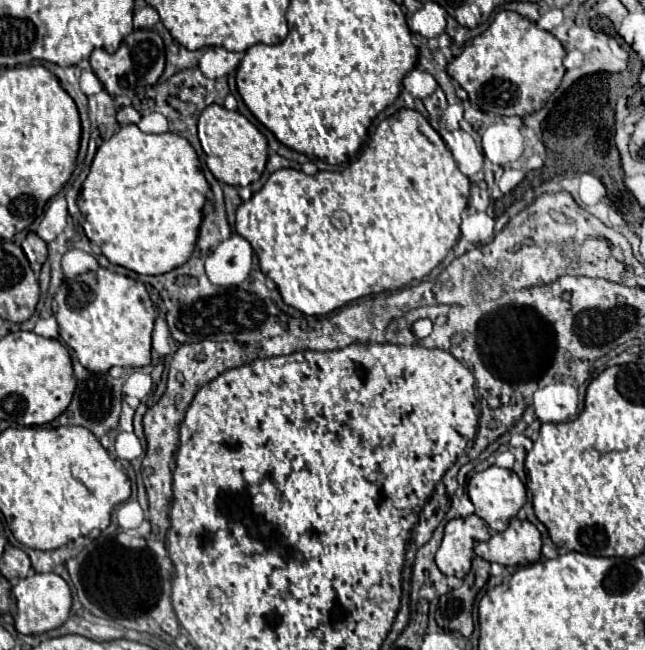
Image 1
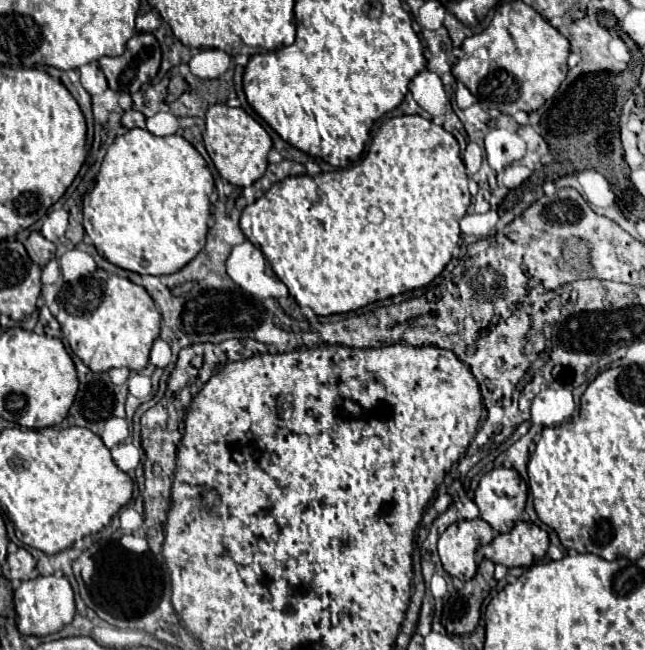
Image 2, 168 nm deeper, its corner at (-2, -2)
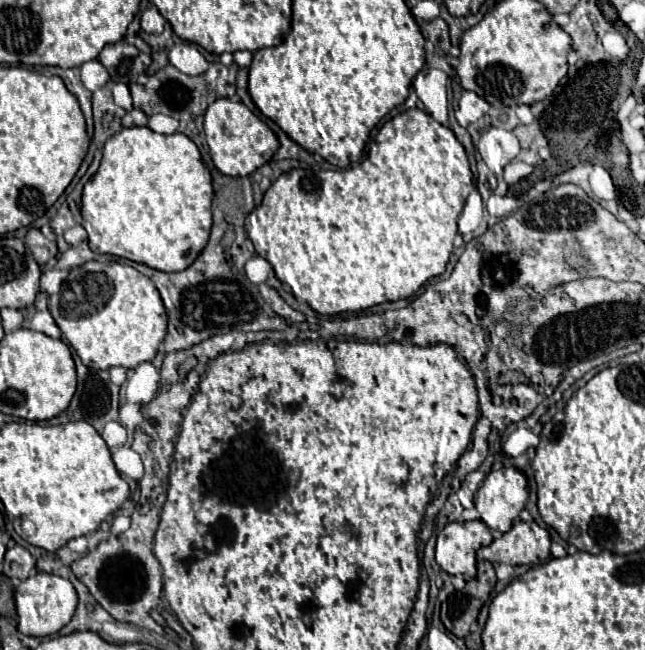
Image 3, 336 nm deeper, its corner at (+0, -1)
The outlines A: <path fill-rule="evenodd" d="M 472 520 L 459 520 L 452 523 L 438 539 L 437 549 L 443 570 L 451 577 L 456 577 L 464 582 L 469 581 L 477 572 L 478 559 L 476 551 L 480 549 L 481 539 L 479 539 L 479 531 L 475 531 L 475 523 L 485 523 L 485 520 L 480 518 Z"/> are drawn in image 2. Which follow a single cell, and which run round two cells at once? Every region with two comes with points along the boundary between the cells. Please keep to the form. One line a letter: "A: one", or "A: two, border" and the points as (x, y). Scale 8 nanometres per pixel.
A: one

